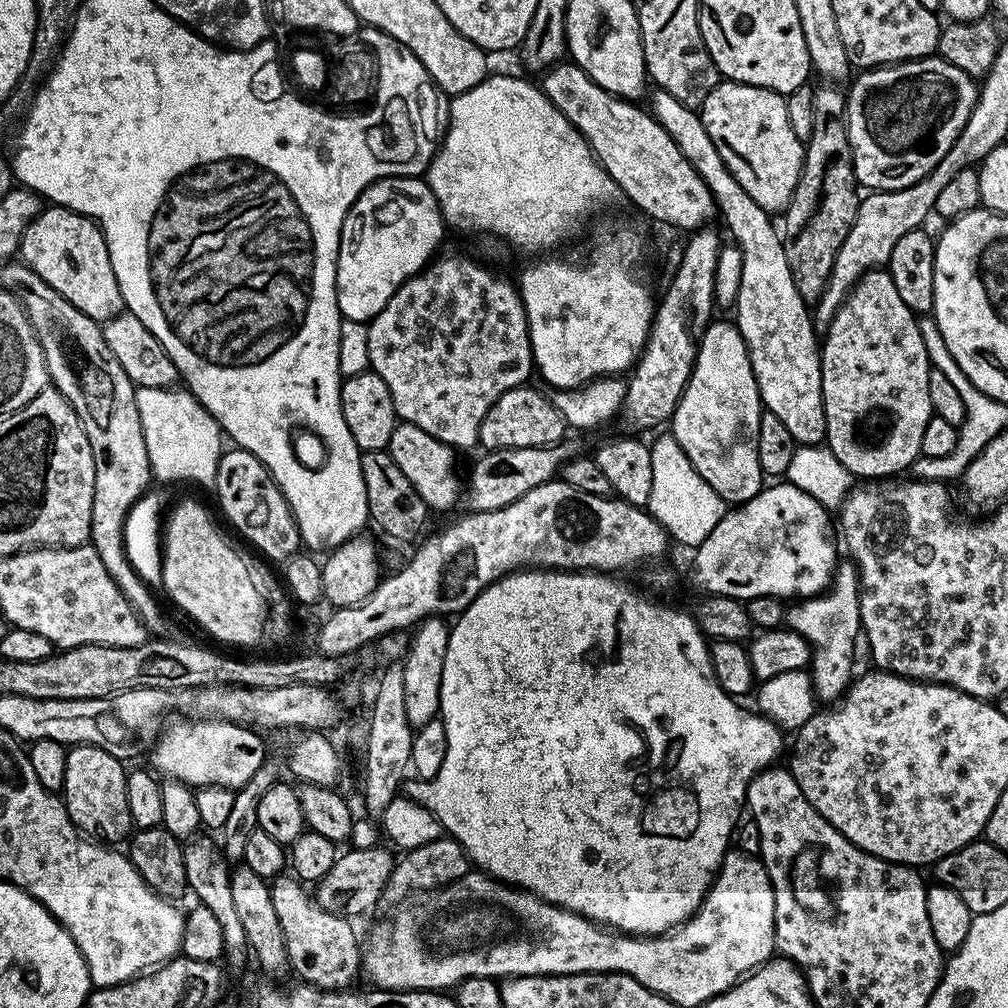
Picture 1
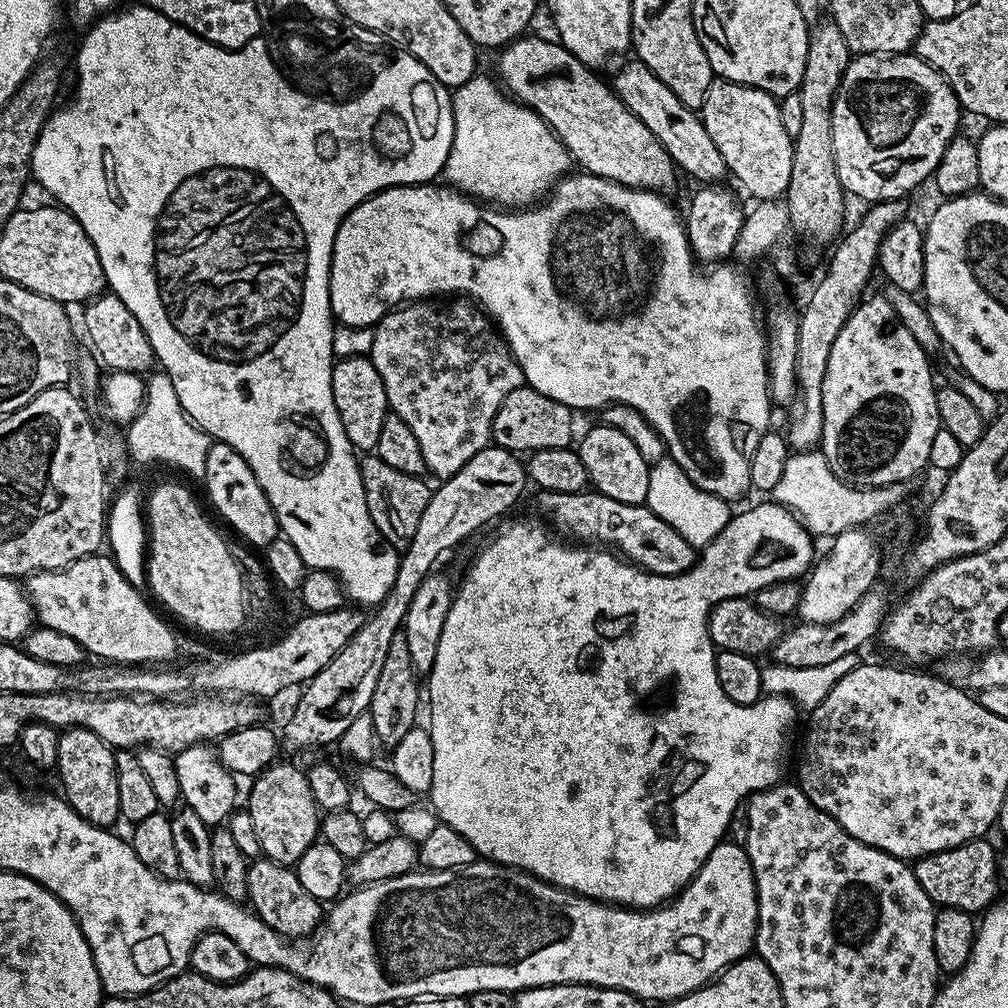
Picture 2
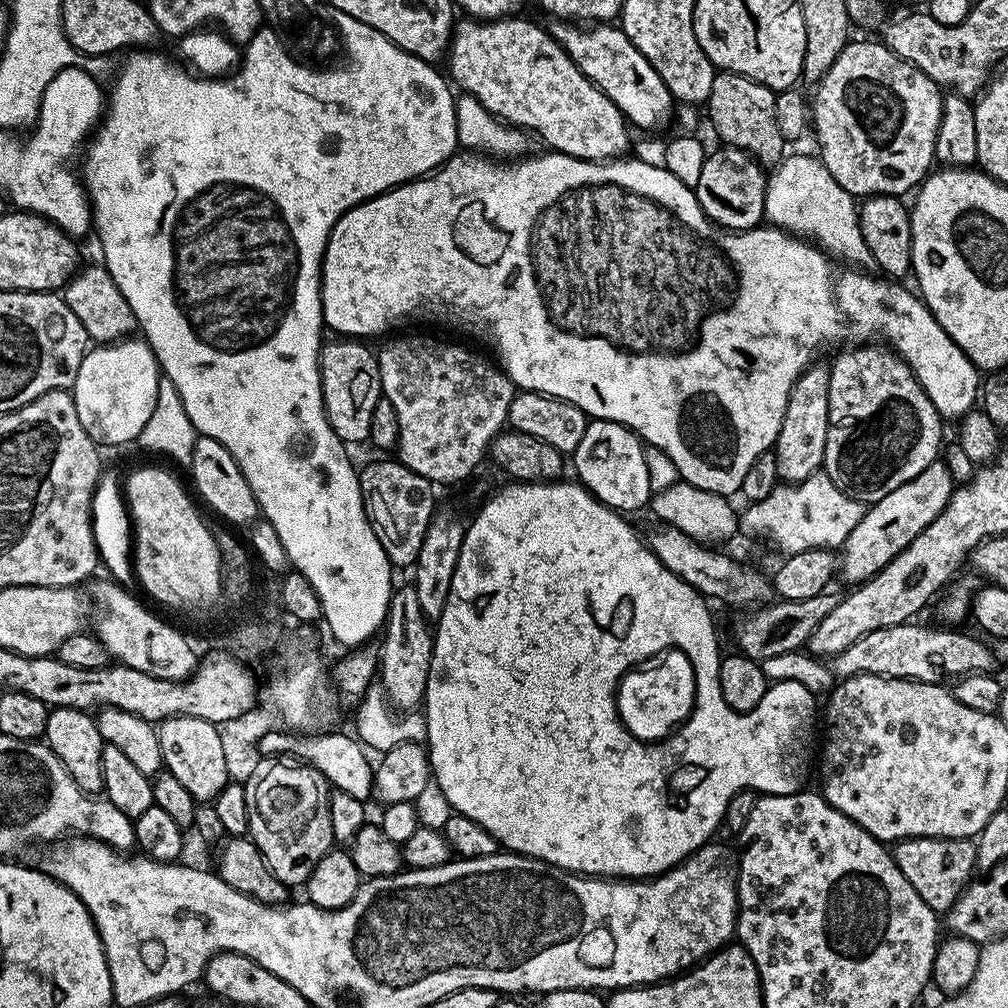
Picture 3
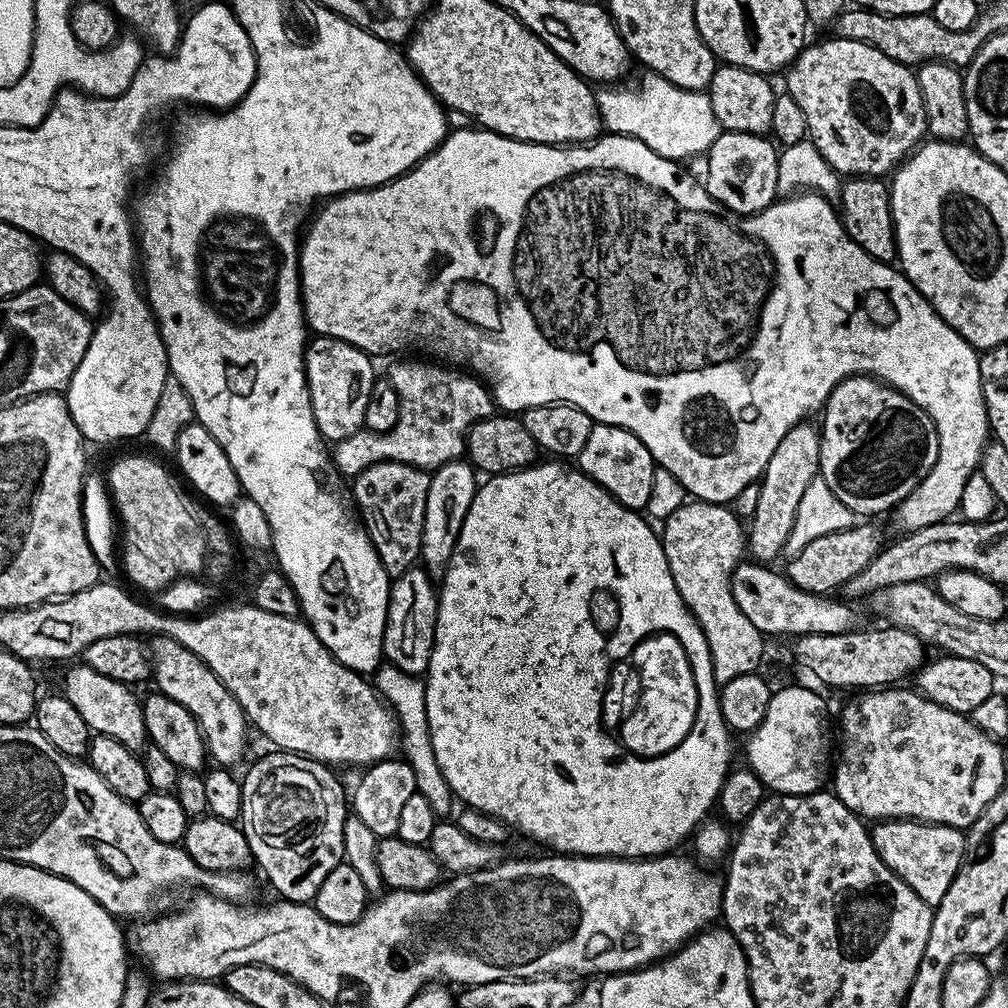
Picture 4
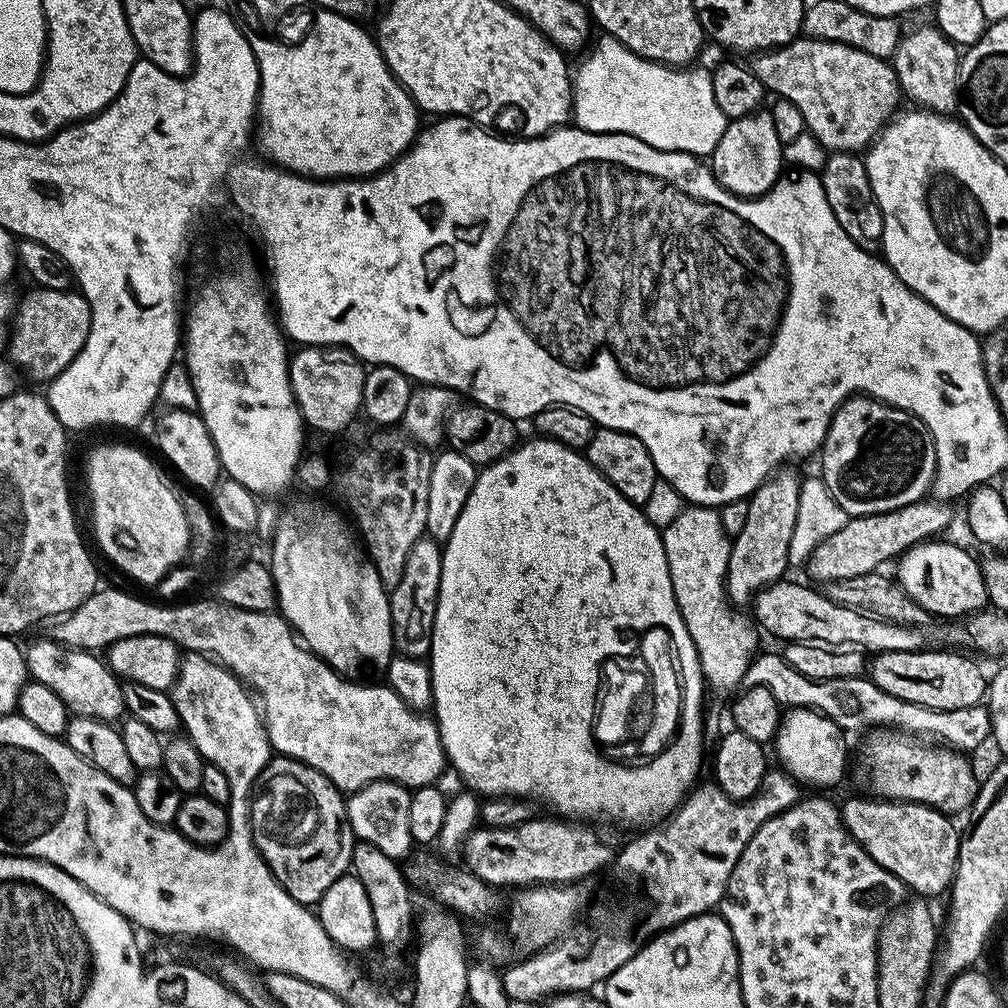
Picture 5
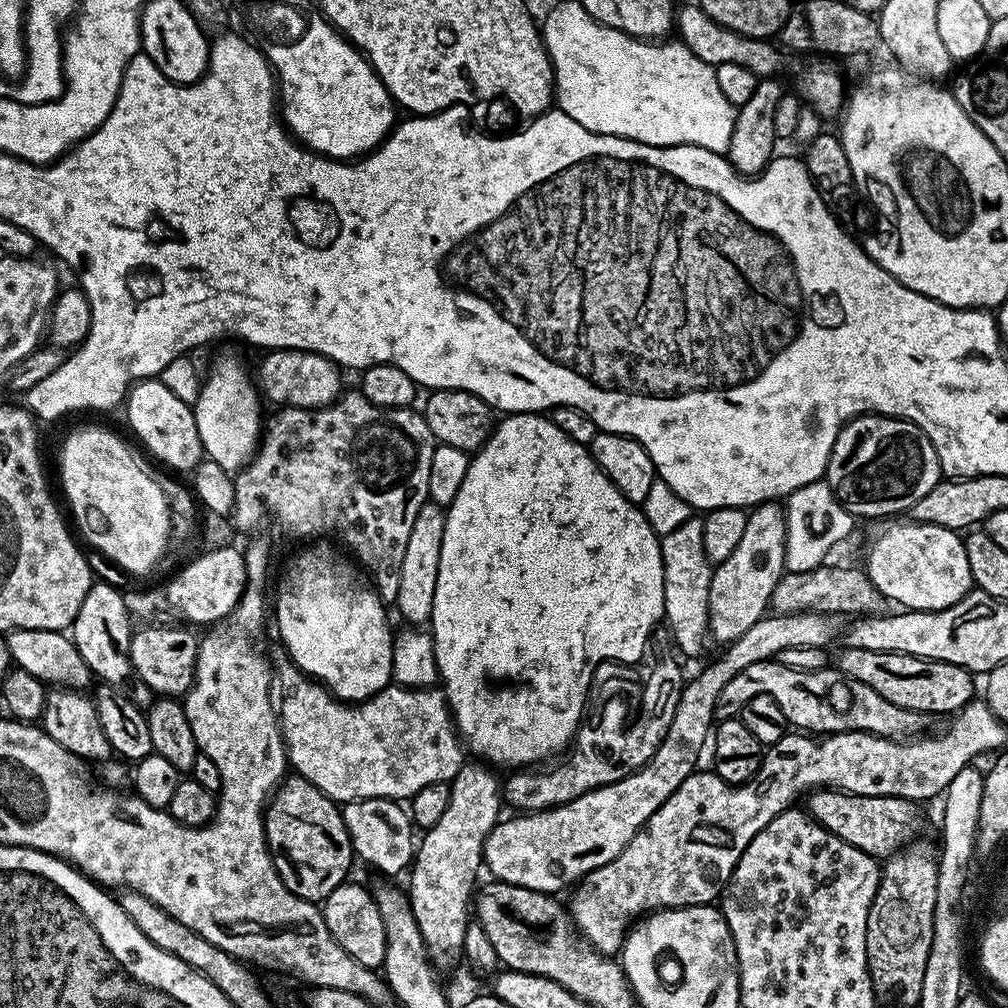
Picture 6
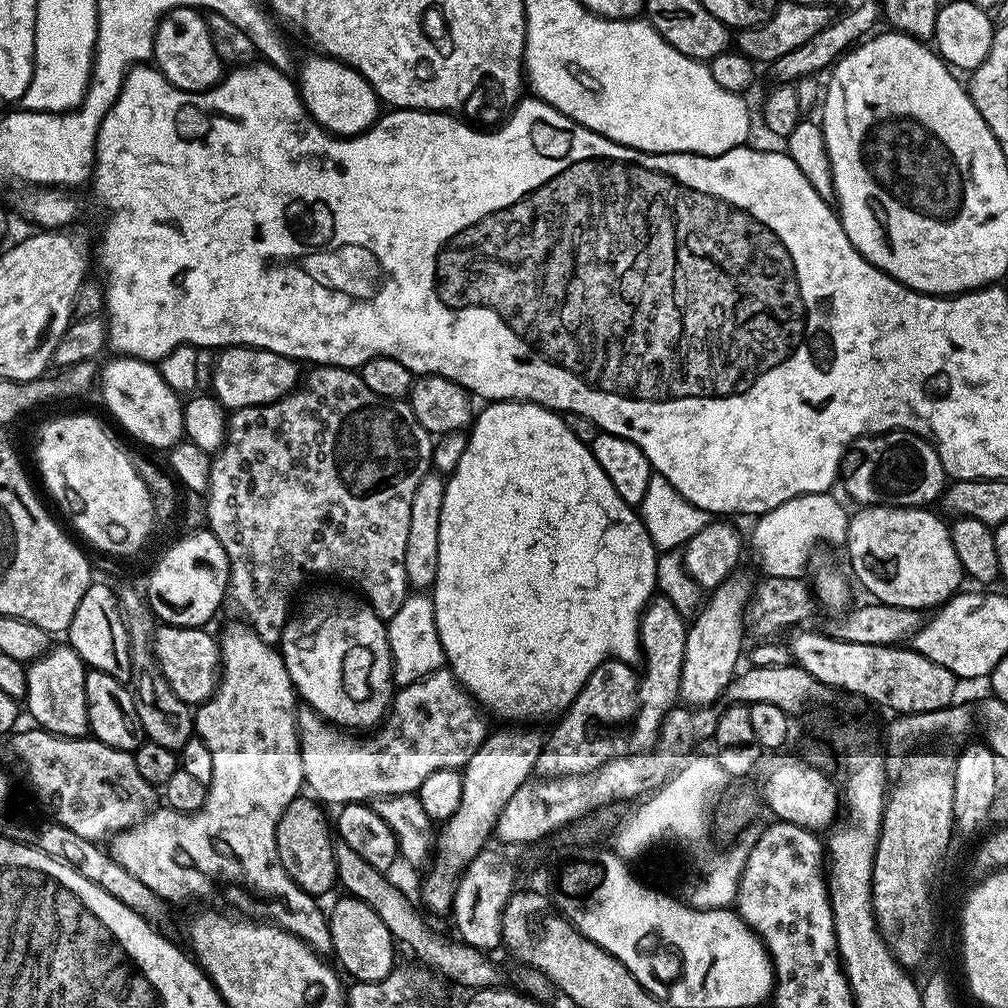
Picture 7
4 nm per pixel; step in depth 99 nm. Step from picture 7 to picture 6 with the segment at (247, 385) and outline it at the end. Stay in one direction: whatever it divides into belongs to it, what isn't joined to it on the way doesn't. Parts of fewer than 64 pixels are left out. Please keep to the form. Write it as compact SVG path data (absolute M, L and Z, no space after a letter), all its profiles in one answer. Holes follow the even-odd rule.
M277 348L269 351L260 364L258 384L265 401L273 400L276 406L288 405L292 408L324 408L339 399L339 367L332 360L316 352L298 351L295 348Z

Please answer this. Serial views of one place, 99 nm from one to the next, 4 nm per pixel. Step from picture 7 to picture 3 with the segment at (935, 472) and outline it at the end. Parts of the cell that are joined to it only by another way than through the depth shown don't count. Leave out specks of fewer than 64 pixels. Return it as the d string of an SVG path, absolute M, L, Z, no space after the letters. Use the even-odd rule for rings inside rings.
M868 342L863 346L852 346L844 351L848 350L849 352L842 353L836 361L831 361L830 364L830 422L826 430L826 454L822 470L828 475L830 482L834 482L834 486L838 486L838 490L842 490L842 494L867 506L878 503L882 498L886 498L886 494L898 490L898 486L902 486L902 482L910 482L910 478L918 478L918 474L922 474L922 470L926 470L926 466L937 463L942 452L942 443L940 444L942 417L940 411L934 406L934 402L930 402L930 398L922 390L918 378L910 370L910 366L901 356L897 356L891 347Z

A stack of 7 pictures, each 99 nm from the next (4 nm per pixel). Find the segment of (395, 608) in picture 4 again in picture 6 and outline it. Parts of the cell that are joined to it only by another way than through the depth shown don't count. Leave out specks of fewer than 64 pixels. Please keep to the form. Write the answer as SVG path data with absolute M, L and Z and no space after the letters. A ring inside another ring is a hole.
M427 503L418 510L418 518L414 518L414 527L410 530L410 538L406 541L406 555L402 557L402 579L398 586L398 598L394 608L400 611L400 616L412 626L424 626L432 619L434 606L434 586L438 586L438 558L442 558L442 534L444 533L444 518L446 512L439 504Z

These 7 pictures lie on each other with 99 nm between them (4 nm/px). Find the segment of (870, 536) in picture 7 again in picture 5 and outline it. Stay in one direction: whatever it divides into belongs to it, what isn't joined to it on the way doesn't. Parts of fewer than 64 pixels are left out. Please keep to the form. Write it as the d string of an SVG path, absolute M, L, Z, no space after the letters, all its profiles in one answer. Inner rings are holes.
M944 538L915 544L899 557L897 564L900 565L894 571L895 579L914 602L918 602L918 606L925 608L933 617L963 618L981 611L988 604L986 582L980 569L981 561L975 560L966 549L956 544L947 544Z

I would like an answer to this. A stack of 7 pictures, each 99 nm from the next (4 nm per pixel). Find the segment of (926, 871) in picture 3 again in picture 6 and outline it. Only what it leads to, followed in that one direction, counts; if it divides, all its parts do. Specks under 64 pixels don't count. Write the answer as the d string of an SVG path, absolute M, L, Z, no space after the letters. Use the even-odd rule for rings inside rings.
M830 788L813 791L807 797L806 811L830 834L838 834L842 842L850 842L867 856L887 858L895 856L916 836L920 828L920 812L911 800L893 796L852 796Z

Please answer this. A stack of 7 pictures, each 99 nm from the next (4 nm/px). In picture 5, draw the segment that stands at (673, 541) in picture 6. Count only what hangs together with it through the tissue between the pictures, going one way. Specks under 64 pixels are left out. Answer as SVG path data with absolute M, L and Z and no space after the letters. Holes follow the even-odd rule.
M687 505L670 522L670 526L661 531L661 536L675 602L686 623L691 642L698 650L704 681L716 695L726 696L743 683L746 670L759 649L757 629L749 622L750 627L738 613L741 611L730 605L725 590L731 537L722 529L719 511L711 505Z

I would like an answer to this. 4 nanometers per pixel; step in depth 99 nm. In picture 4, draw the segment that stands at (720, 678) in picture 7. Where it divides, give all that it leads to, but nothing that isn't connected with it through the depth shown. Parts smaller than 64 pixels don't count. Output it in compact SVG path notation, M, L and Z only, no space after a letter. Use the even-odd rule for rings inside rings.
M812 422L795 424L778 442L774 454L770 454L770 462L766 462L764 475L758 483L758 510L750 517L751 526L746 532L746 548L751 559L756 562L772 562L772 559L783 553L786 538L790 538L790 530L794 526L794 518L798 514L798 502L802 502L802 494L806 494L806 486L817 479L820 470L820 429Z

